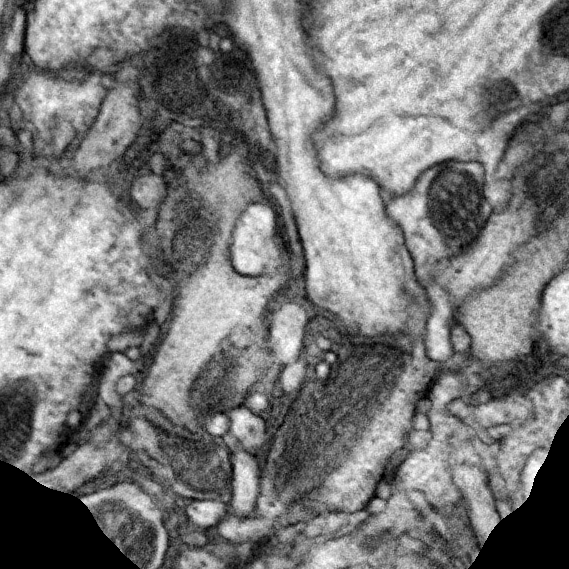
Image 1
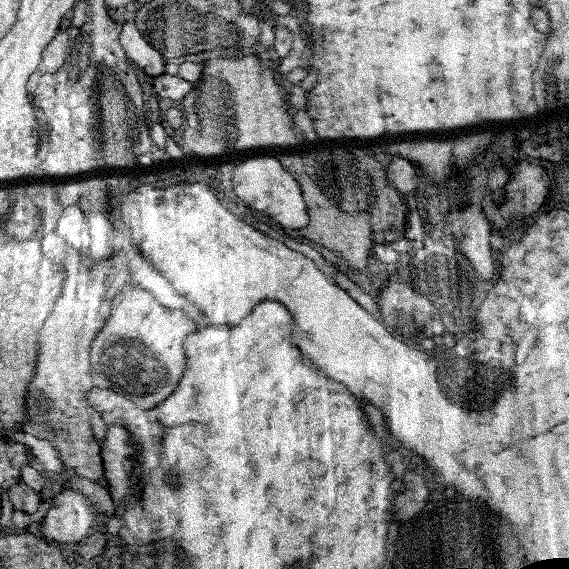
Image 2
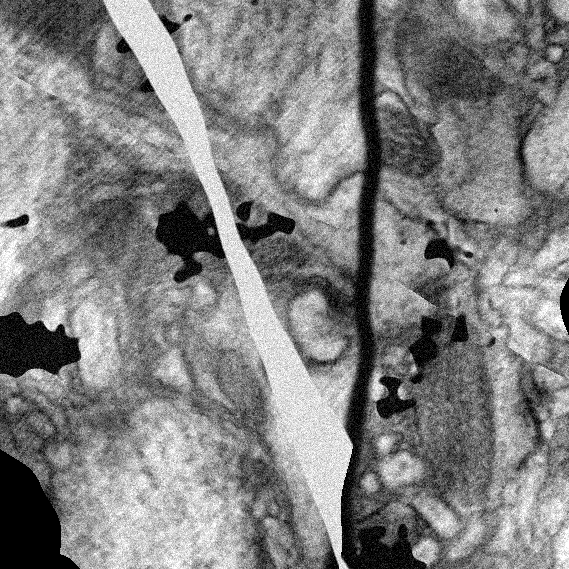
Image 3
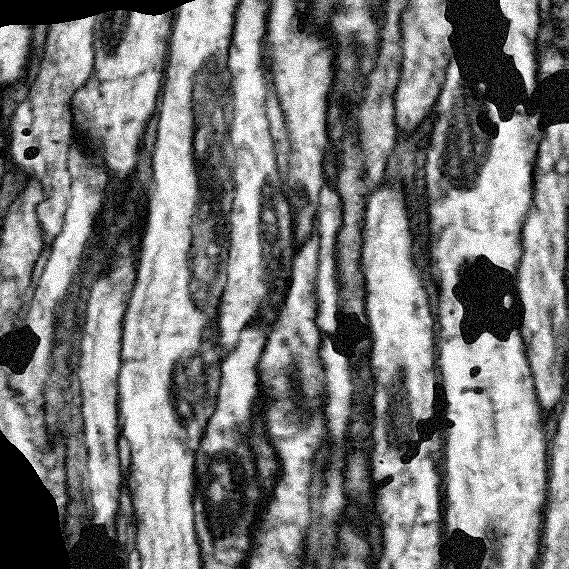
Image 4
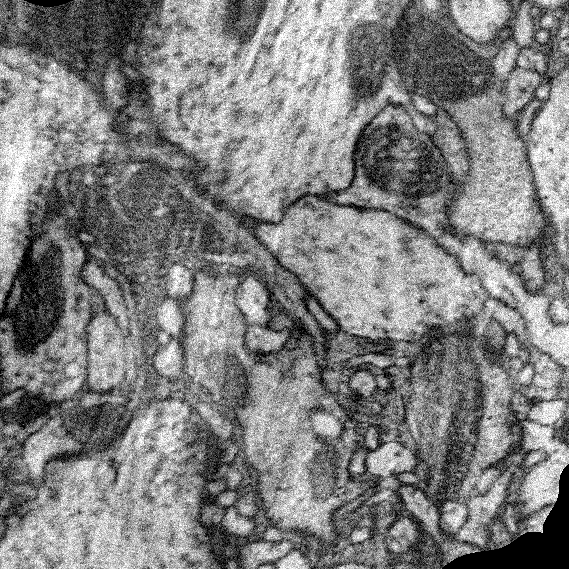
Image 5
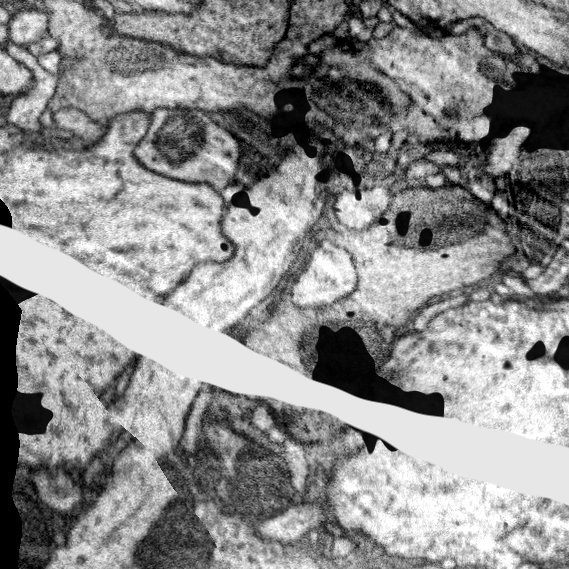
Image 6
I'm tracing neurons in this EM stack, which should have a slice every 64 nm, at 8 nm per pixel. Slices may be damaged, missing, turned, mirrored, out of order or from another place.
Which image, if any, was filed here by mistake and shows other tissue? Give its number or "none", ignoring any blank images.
4

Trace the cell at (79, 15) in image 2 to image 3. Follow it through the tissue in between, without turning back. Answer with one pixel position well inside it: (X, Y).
(511, 492)

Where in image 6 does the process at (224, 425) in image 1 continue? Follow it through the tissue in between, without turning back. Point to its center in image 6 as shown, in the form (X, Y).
(499, 202)

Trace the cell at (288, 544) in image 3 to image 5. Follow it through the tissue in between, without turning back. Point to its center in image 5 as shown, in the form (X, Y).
(248, 502)

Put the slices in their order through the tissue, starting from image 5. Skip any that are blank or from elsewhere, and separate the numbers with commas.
5, 3, 1, 2, 6

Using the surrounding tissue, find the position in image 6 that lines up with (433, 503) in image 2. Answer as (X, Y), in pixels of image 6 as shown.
(54, 524)

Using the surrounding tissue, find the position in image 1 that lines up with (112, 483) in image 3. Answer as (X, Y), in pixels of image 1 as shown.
(13, 241)

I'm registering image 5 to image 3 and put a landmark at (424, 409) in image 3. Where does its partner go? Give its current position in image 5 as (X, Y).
(413, 408)

